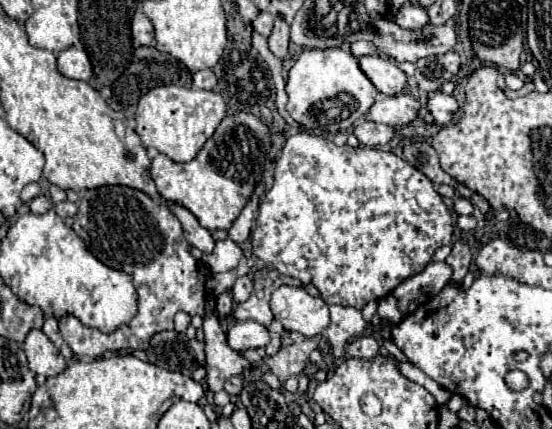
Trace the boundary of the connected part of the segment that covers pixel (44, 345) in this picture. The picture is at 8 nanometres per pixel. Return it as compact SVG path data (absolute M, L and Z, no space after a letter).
M33 329L27 335L23 349L25 349L27 361L29 361L29 369L35 375L55 377L55 375L63 373L67 367L67 361L61 357L57 347L47 339L47 335L43 331Z

